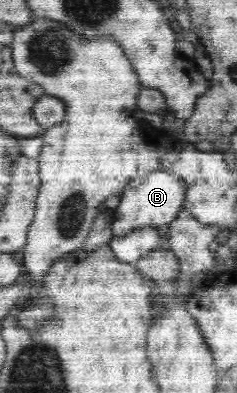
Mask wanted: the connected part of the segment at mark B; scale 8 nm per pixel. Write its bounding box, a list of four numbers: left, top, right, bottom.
[112,171,186,238]

